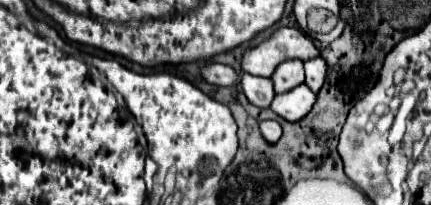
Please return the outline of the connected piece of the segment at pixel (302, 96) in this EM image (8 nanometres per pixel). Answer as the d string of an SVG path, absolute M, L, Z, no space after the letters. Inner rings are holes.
M298 85L286 93L280 93L280 95L274 95L274 101L270 105L270 109L284 117L286 121L300 121L310 109L312 109L312 103L316 101L316 93L312 93L306 85Z

